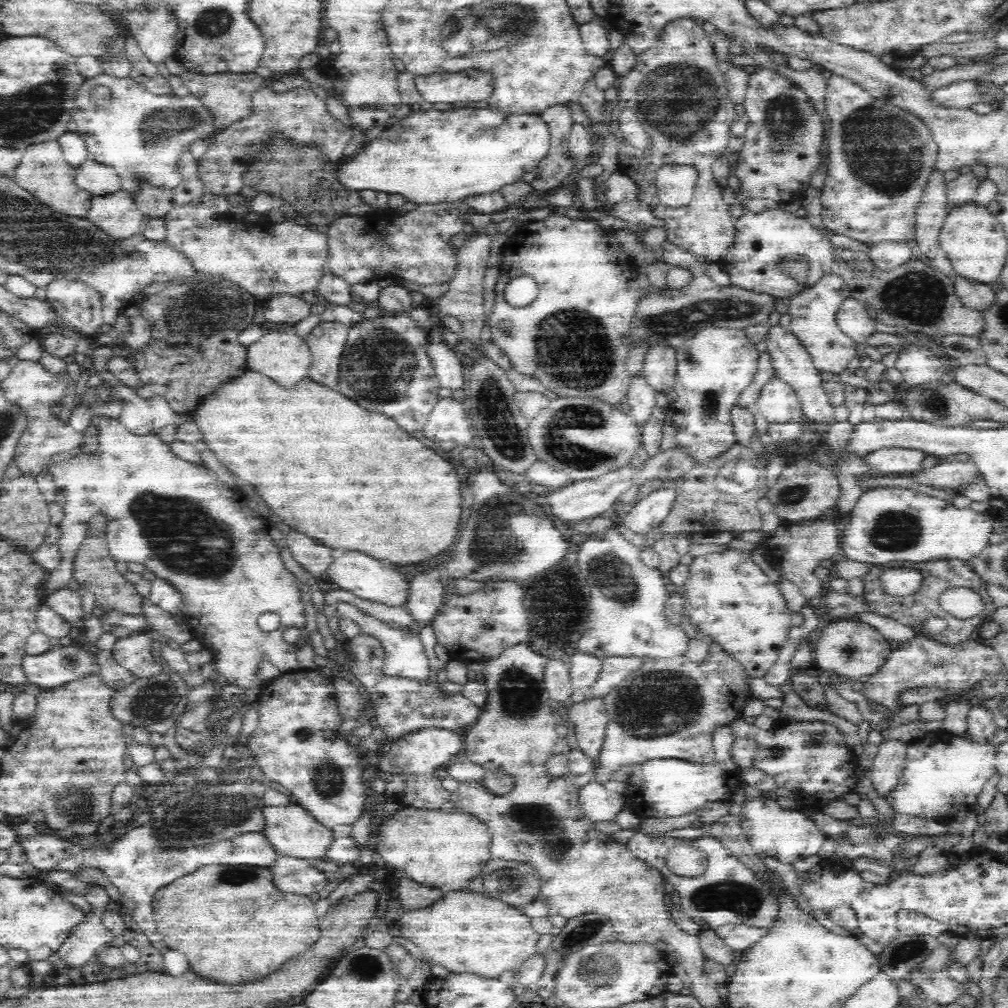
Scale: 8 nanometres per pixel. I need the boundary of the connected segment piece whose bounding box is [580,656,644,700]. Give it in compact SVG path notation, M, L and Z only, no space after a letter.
M608 658L602 664L602 672L600 678L596 680L594 686L590 688L582 688L580 692L586 694L588 698L606 698L610 692L616 692L624 680L628 680L634 672L638 672L642 668L644 660L640 658Z

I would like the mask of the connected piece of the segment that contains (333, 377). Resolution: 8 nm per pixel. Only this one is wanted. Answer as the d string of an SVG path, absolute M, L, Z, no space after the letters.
M320 322L310 332L310 336L306 338L312 352L312 364L308 368L310 380L326 384L334 390L340 388L340 368L348 342L348 332L350 328L346 324L336 322Z

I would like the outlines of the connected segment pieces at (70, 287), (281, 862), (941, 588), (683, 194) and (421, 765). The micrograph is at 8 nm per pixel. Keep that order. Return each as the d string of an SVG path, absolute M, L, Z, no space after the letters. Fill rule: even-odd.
M58 276L46 284L46 302L52 314L78 334L102 332L102 298L92 286Z
M280 856L270 870L274 872L274 880L278 882L278 888L286 892L298 892L310 896L314 892L320 892L328 882L328 874L320 872L314 866L314 860Z
M942 560L942 564L900 564L900 562L894 562L894 564L874 566L872 572L868 576L864 576L864 600L870 602L870 606L872 606L872 610L874 610L876 616L884 616L884 618L890 618L890 620L900 622L900 624L908 624L908 626L912 626L920 634L928 634L928 630L926 630L928 620L940 618L942 622L946 622L946 628L942 630L940 636L934 636L934 638L940 640L942 644L958 644L962 640L976 638L976 630L984 622L988 622L990 616L996 612L994 600L988 596L988 586L982 586L982 582L978 580L978 576L974 576L972 570L968 568L968 562L962 562L962 560ZM886 570L916 570L916 572L922 574L924 582L922 582L922 586L920 586L920 590L916 594L906 596L906 598L896 598L896 596L886 594L884 588L882 588L880 578L882 578L882 574ZM950 588L972 588L972 592L976 592L982 598L982 602L984 602L982 614L978 614L972 620L956 620L950 614L946 614L942 610L942 606L940 606L940 600L942 600L944 592L950 592Z
M666 162L656 170L658 202L668 208L682 208L692 202L694 188L698 180L698 170L692 166L680 166Z
M422 728L414 734L406 734L404 738L396 740L388 754L380 754L376 770L384 774L404 774L404 776L426 776L426 774L440 774L452 758L460 756L464 748L462 732L452 732L446 728Z

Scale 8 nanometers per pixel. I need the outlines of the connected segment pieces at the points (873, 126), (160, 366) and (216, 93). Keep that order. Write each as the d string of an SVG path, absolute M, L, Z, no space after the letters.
M842 76L828 80L826 112L830 120L830 168L822 190L822 220L826 228L832 234L850 236L872 246L892 240L912 240L916 236L918 208L938 160L938 144L930 126L894 104L874 100L858 84L852 84Z
M212 276L210 280L202 280L202 282L174 280L174 282L166 282L166 288L160 290L158 294L144 296L142 302L136 306L142 318L150 326L150 342L144 350L136 352L134 366L144 386L148 384L156 396L166 398L174 414L180 416L190 414L204 394L212 392L218 384L230 380L232 376L238 376L248 370L248 348L238 342L238 336L242 334L242 330L246 330L252 324L256 310L262 306L262 300L254 296L250 290L246 290L242 284L226 278L224 280L212 278Z
M174 58L166 60L166 68L170 70L172 76L180 76L180 80L184 82L186 90L190 90L190 94L194 94L196 98L202 98L202 102L208 106L208 110L214 114L214 118L218 118L218 122L222 122L222 126L232 126L240 120L246 120L248 116L254 116L254 102L258 100L258 92L262 92L264 88L264 78L258 74L234 74L234 72L220 72L220 74L212 74L212 76L200 76L200 74L192 74L186 72Z

